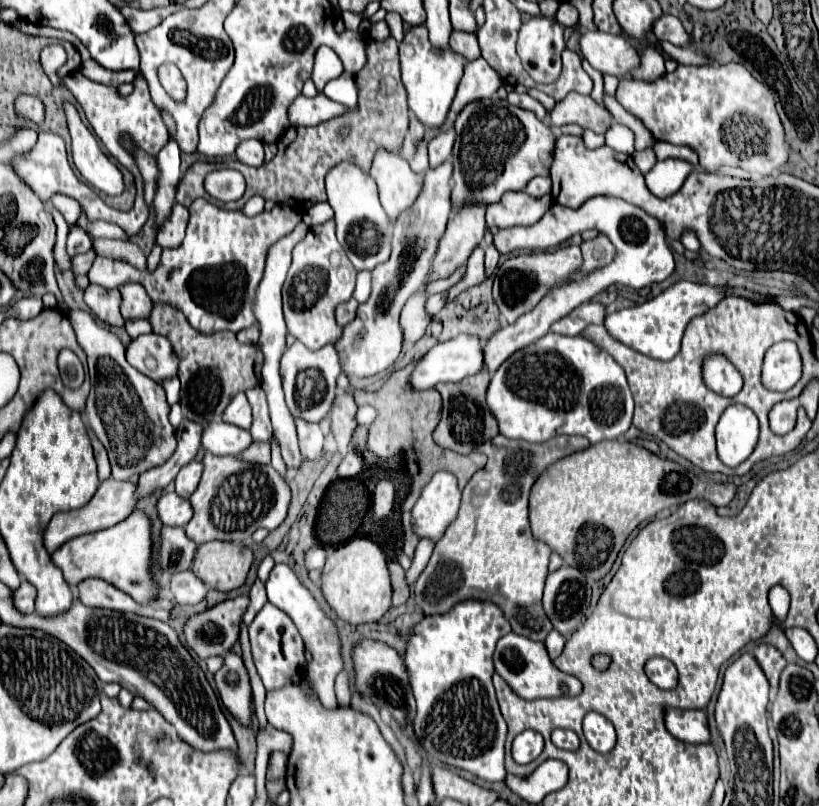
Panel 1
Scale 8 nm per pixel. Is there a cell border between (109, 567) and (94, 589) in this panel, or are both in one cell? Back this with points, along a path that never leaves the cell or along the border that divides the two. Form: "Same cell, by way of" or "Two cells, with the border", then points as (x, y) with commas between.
Two cells, with the border (75, 591), (80, 582), (88, 578), (99, 578), (113, 584), (122, 592), (129, 594), (142, 606), (150, 605)

